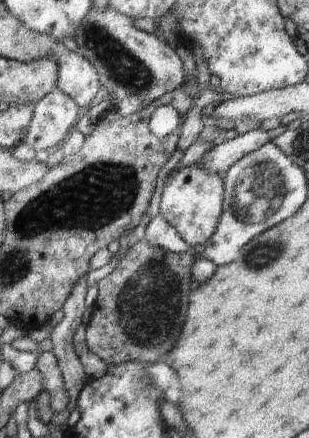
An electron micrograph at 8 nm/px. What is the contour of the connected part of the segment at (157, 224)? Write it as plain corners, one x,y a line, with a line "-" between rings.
159,215
150,220
146,228
145,240
155,248
162,248
172,253
193,251
180,234

